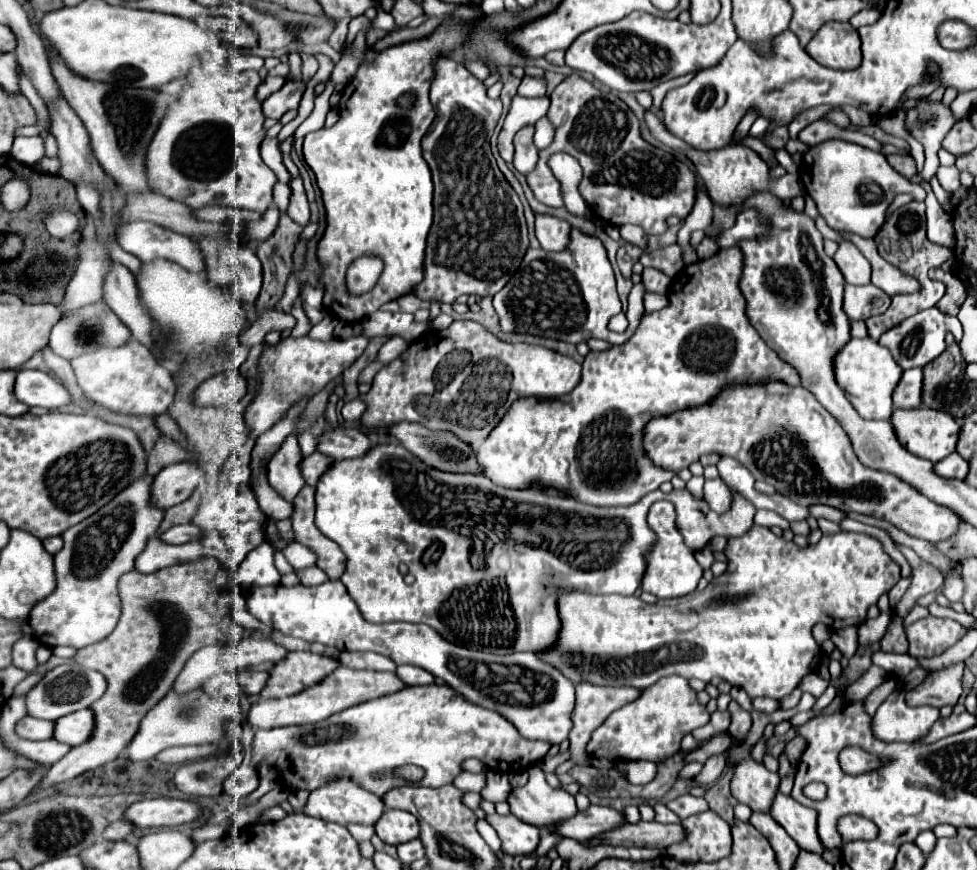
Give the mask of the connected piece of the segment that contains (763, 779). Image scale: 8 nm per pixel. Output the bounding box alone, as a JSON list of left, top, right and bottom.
[731,758,779,812]

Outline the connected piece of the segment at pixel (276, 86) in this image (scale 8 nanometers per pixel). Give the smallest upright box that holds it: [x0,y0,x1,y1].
[257,76,287,102]

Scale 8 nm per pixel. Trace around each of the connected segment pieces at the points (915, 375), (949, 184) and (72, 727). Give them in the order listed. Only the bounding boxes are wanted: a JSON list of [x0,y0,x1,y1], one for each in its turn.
[[893,368,923,408],[937,166,961,192],[55,708,95,746]]

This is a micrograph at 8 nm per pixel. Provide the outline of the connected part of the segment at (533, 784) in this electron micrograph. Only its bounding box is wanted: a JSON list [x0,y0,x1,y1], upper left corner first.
[507,766,577,830]

